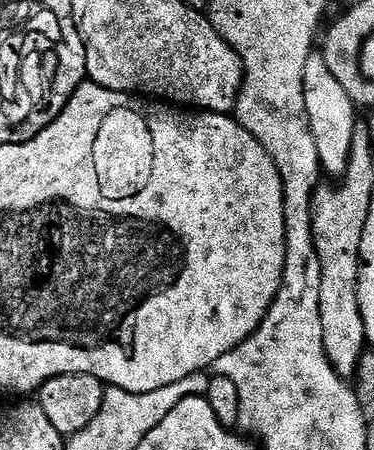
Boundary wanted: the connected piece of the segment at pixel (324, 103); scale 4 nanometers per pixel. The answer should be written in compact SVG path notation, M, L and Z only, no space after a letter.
M312 53L305 61L303 70L303 113L305 126L309 132L309 143L315 146L315 155L327 175L341 177L347 171L347 162L351 159L351 142L355 140L356 104L341 89L341 85L329 73L329 65L322 54Z

